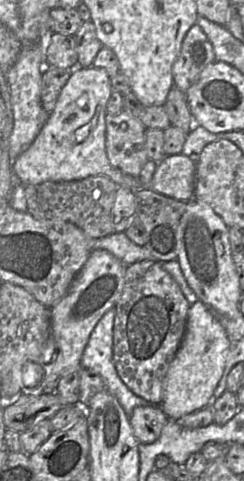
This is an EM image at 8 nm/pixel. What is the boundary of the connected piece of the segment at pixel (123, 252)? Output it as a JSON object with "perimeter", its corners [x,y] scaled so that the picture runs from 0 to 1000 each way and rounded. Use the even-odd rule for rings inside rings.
{"perimeter":[[[508,482],[463,484],[406,497],[377,497],[377,518],[439,520],[512,551],[582,541],[627,541],[627,532],[598,511],[553,507]]]}

